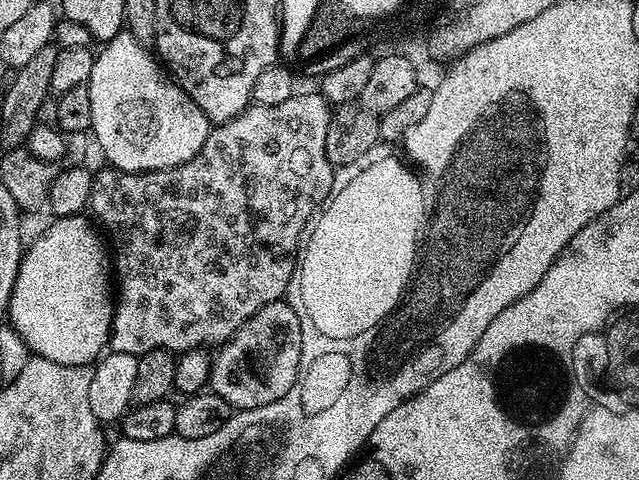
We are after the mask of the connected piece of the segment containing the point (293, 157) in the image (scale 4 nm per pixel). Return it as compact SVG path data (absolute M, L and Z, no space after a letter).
M297 92L290 100L282 100L282 104L273 106L252 104L229 122L213 125L206 136L206 144L202 144L198 156L194 156L181 166L169 170L147 170L141 174L111 168L95 171L90 210L95 221L105 231L108 229L112 233L110 246L114 251L114 278L118 283L118 289L114 294L112 330L108 333L108 346L112 350L139 356L151 350L183 352L216 348L227 342L243 322L254 316L254 312L258 312L266 304L281 301L287 295L288 285L296 267L298 247L320 203L327 198L332 187L334 167L326 156L326 128L330 128L332 112L333 107L319 92L312 94Z

